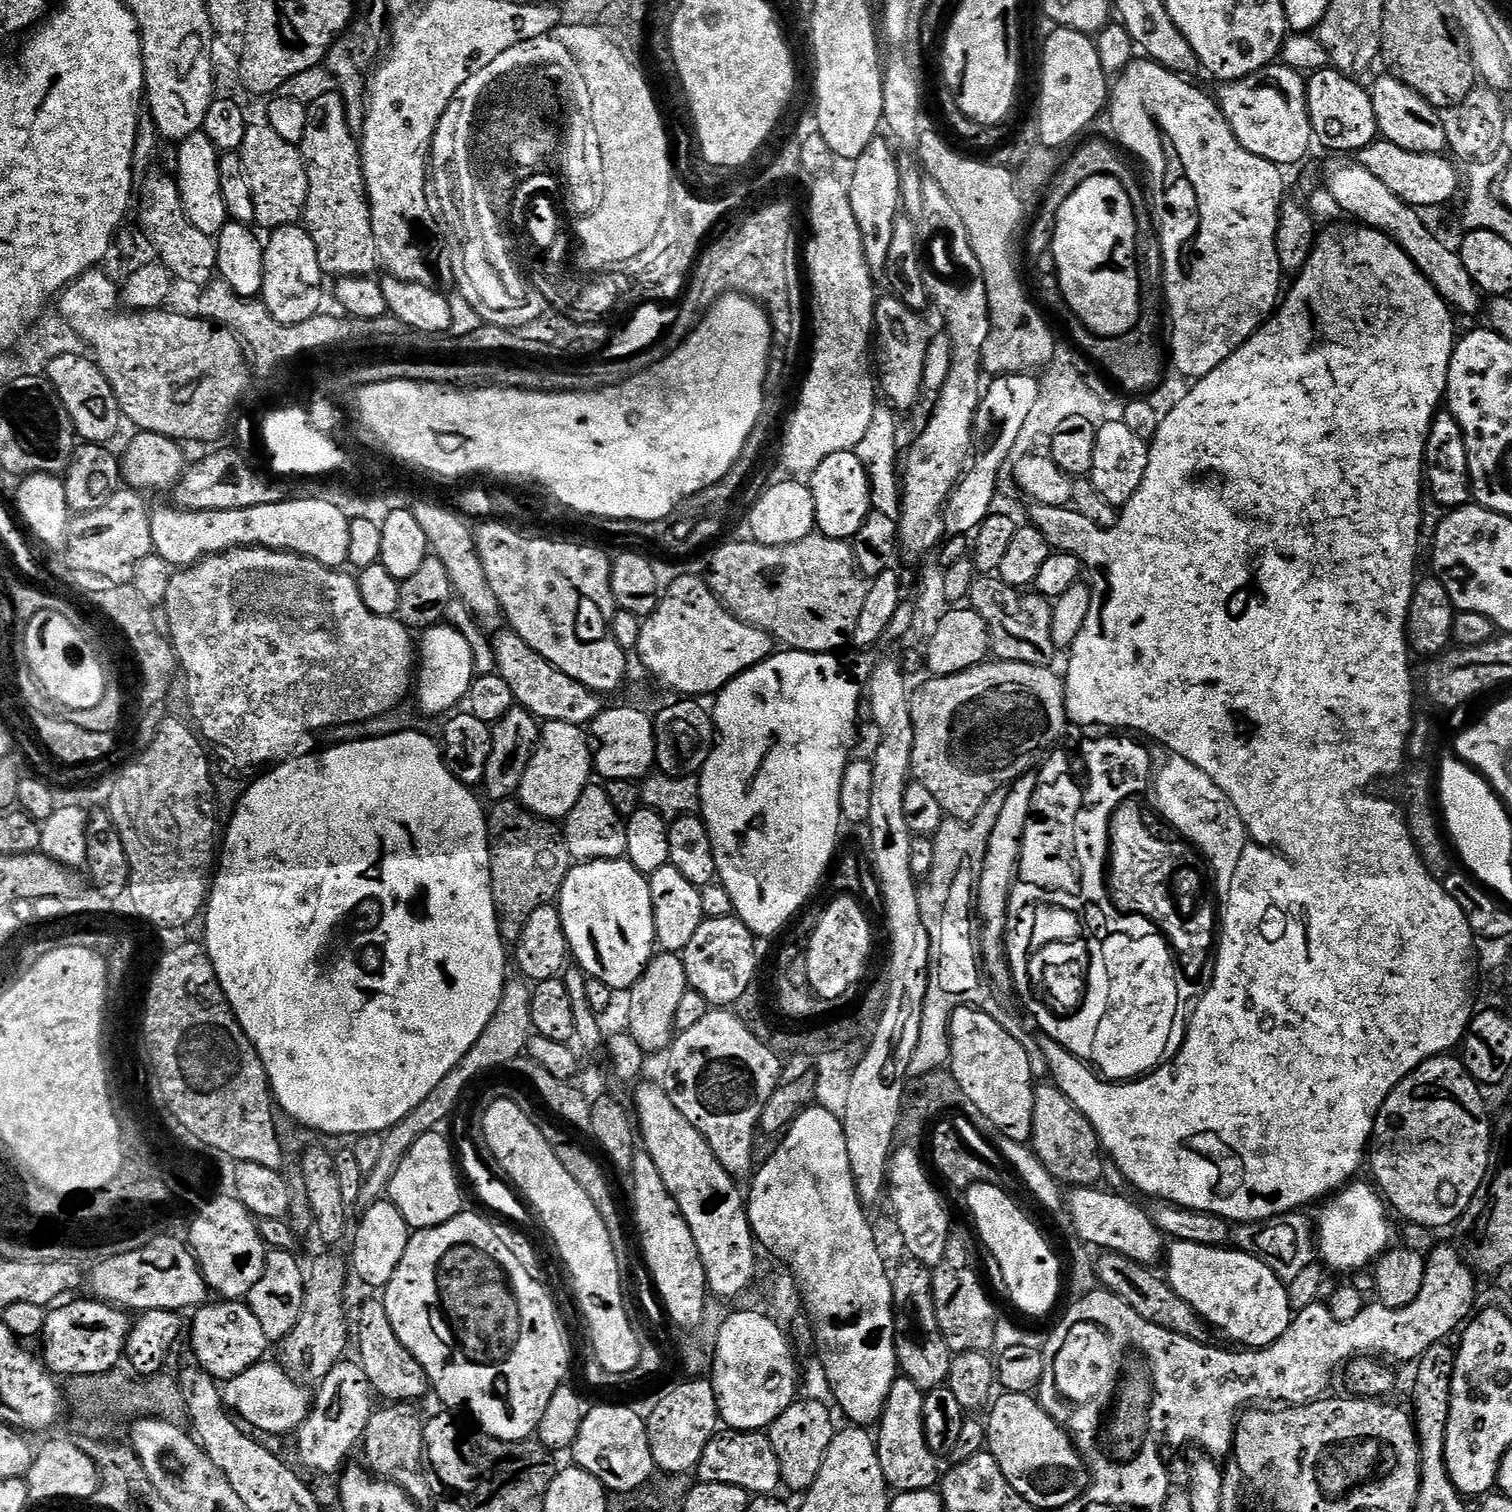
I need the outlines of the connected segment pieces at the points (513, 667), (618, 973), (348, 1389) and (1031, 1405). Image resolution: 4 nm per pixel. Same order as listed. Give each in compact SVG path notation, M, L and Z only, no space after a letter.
M504 630L501 636L492 640L492 656L496 659L495 671L510 686L516 704L525 708L531 716L541 722L566 722L579 728L591 725L592 719L604 711L606 704L602 702L601 693L591 692L582 682L562 674L542 654L538 654L516 632Z
M627 858L619 860L585 860L571 865L558 897L562 930L568 940L570 956L581 972L600 980L613 990L631 990L642 978L657 947L654 930L654 906L650 898L649 877L639 872Z
M350 1360L333 1366L317 1390L309 1415L296 1432L298 1452L303 1464L316 1474L333 1475L343 1467L350 1450L363 1439L374 1411L374 1393L366 1372L358 1362Z
M1004 1392L998 1396L991 1401L992 1413L986 1419L986 1448L998 1462L1006 1482L1010 1482L1016 1493L1038 1510L1058 1510L1083 1496L1090 1483L1089 1471L1080 1459L1071 1437L1047 1412L1045 1405L1036 1401L1035 1395L1026 1392Z

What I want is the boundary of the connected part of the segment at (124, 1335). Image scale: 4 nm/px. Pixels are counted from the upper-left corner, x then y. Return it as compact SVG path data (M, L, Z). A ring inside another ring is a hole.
M87 1299L67 1301L53 1307L45 1315L42 1360L47 1369L57 1377L100 1376L113 1371L125 1355L132 1325L131 1317L114 1305Z

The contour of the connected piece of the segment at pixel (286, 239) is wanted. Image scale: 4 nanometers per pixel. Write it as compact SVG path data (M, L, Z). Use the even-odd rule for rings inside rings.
M288 224L284 228L275 229L269 236L272 237L266 240L264 244L262 303L266 306L266 310L270 310L270 314L274 318L278 318L278 322L282 322L283 324L306 322L318 315L321 311L320 303L324 300L326 277L324 271L320 269L318 250L314 250L314 242L310 238L307 228L303 226Z

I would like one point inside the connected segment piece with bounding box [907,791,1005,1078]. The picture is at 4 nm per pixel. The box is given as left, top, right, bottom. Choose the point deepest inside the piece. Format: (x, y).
(947, 894)

